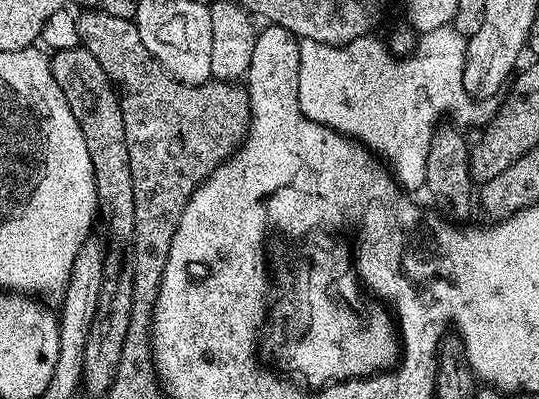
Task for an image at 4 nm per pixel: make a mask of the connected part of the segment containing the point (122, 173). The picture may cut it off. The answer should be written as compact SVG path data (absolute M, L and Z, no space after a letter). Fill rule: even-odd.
M79 45L55 51L49 61L52 77L62 90L64 101L68 101L68 109L72 109L72 117L76 117L80 133L84 133L84 142L88 145L101 222L102 219L106 222L116 242L129 244L134 237L134 186L118 96L104 69L100 69L100 61L96 61L86 47Z

